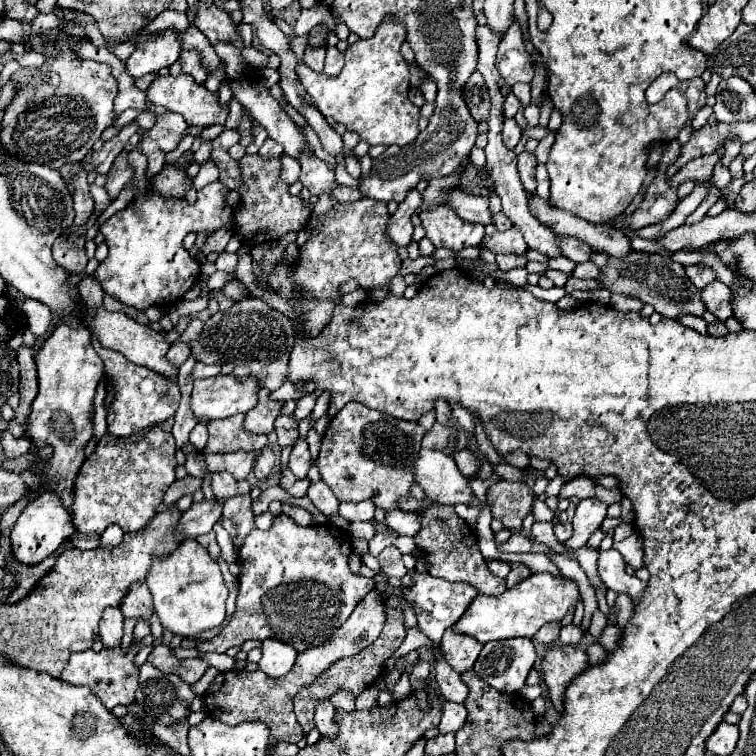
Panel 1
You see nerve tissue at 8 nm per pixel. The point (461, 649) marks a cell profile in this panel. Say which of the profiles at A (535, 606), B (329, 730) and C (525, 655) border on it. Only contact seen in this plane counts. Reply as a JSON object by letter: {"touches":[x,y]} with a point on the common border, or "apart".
{"A":{"touches":[468,635]},"B":"apart","C":{"touches":[477,657]}}

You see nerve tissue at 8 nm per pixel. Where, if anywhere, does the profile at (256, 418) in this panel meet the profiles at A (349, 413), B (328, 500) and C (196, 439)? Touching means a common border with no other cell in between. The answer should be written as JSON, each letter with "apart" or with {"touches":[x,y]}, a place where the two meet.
{"A":"apart","B":"apart","C":"apart"}

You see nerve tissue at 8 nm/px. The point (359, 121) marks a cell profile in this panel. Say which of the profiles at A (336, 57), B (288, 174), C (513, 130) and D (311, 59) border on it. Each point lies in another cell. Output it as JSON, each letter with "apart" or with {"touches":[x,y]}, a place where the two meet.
{"A":{"touches":[339,71]},"B":"apart","C":"apart","D":{"touches":[311,69]}}

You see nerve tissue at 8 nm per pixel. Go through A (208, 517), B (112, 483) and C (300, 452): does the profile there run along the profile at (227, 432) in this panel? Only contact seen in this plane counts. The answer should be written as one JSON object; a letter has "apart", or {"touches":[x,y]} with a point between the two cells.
{"A":"apart","B":"apart","C":"apart"}

